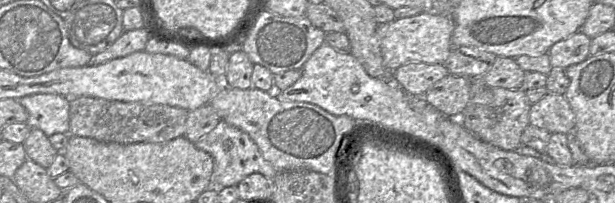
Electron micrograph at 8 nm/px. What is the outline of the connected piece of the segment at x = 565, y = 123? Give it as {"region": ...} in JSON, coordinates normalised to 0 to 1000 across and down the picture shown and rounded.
{"region":[[[891,458],[863,517],[860,606],[896,660],[924,660],[933,640],[935,567],[917,468]]]}

